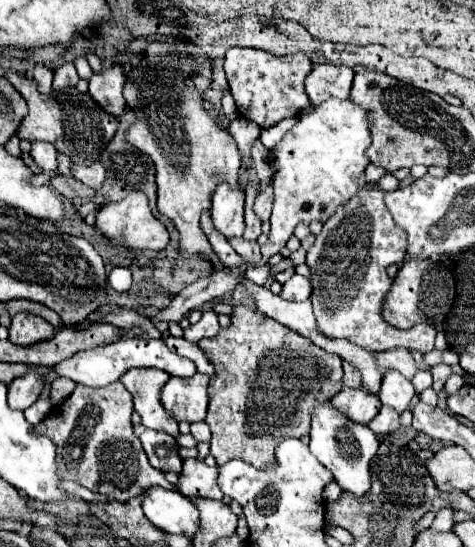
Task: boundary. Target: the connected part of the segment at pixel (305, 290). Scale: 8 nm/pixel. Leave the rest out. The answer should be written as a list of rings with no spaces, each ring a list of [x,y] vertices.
[[[295,274],[289,282],[283,284],[283,290],[281,290],[281,298],[283,300],[293,300],[293,302],[301,302],[301,300],[307,300],[311,298],[311,280],[309,278],[303,278],[299,274]]]

